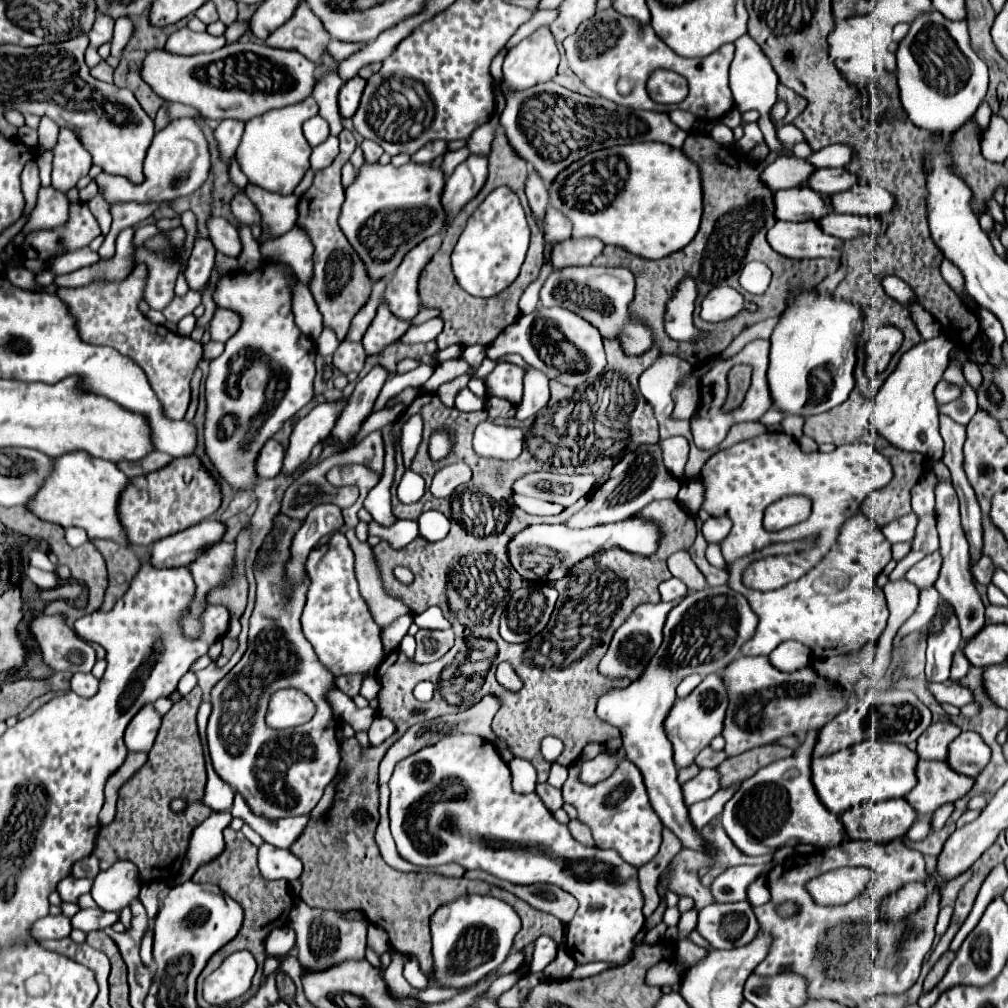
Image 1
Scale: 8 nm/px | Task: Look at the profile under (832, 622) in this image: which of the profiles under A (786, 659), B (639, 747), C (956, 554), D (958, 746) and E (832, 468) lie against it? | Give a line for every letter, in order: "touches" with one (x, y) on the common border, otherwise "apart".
A: touches (797, 642)
B: touches (751, 610)
C: apart
D: apart
E: touches (835, 539)

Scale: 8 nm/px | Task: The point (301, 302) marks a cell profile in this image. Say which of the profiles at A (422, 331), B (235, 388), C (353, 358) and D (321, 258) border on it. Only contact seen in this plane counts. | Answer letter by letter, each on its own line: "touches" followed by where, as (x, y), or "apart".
A: apart
B: touches (293, 313)
C: apart
D: touches (316, 306)

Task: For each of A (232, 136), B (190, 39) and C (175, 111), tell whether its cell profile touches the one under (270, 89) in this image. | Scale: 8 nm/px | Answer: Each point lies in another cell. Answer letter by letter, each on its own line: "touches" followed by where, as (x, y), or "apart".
A: touches (232, 117)
B: touches (193, 54)
C: touches (188, 105)

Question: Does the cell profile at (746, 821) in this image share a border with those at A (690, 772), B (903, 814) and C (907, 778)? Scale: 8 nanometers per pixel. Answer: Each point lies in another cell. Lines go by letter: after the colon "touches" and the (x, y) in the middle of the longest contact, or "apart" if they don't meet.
A: apart
B: touches (842, 827)
C: touches (816, 794)

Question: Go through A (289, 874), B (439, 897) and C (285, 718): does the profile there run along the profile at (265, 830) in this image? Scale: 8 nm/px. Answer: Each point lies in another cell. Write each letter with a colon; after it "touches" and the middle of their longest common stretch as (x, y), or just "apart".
A: touches (276, 846)
B: touches (299, 835)
C: apart

